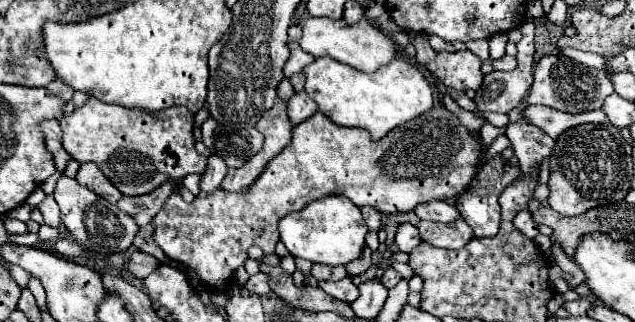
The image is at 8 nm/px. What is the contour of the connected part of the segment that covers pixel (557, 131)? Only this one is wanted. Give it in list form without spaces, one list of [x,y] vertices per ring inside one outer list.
[[[528,106],[522,112],[522,120],[526,124],[532,124],[536,128],[540,128],[544,134],[556,138],[560,136],[564,130],[572,128],[572,126],[580,126],[580,124],[602,124],[608,122],[608,118],[604,116],[602,110],[592,110],[592,112],[584,112],[584,114],[568,114],[568,112],[560,112],[554,108],[538,108],[538,106]]]

